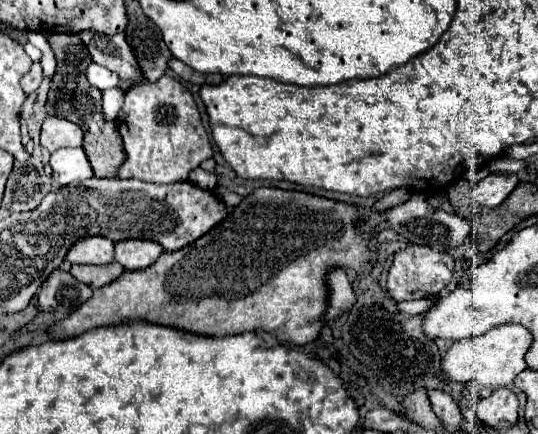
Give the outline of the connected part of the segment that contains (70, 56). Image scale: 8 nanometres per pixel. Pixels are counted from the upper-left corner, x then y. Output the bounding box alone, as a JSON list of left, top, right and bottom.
[46,34,124,178]

